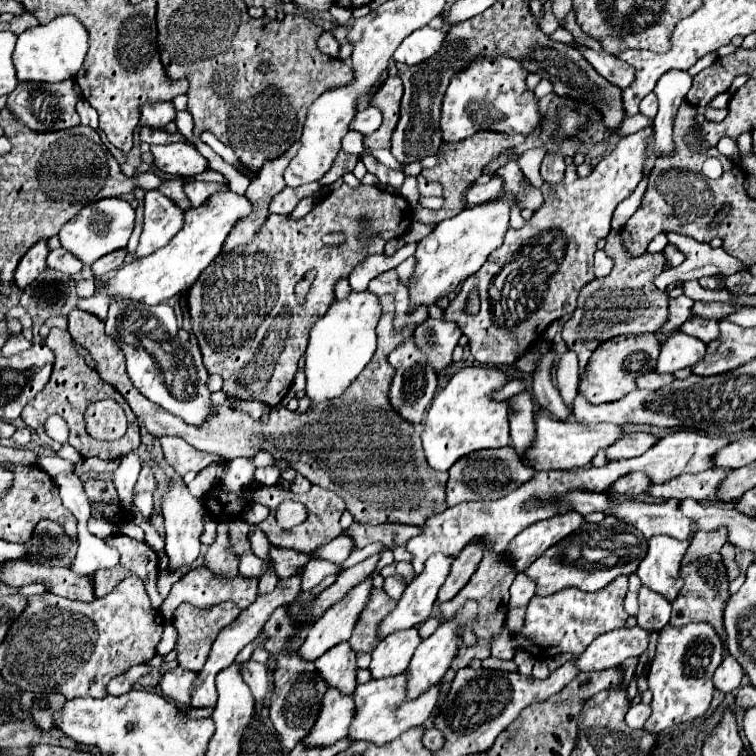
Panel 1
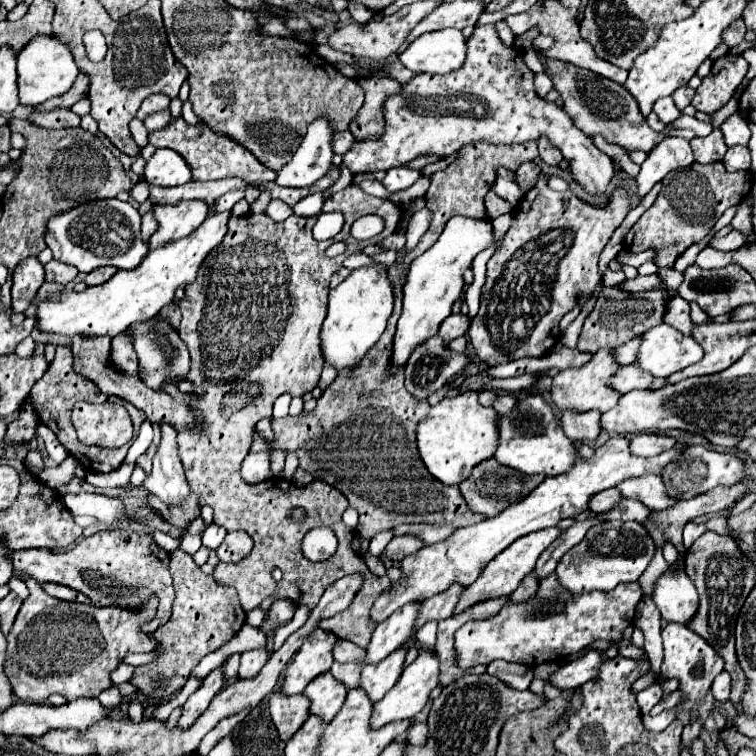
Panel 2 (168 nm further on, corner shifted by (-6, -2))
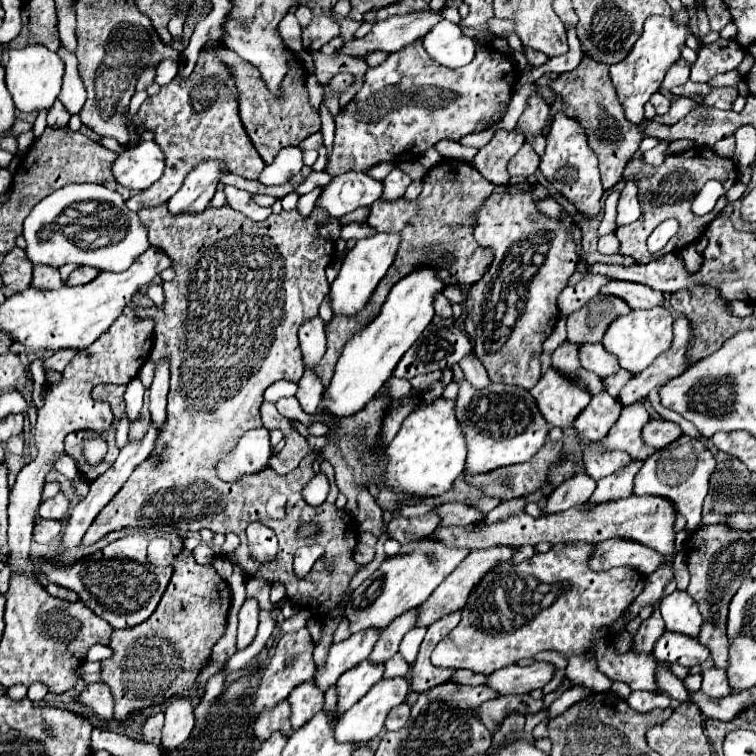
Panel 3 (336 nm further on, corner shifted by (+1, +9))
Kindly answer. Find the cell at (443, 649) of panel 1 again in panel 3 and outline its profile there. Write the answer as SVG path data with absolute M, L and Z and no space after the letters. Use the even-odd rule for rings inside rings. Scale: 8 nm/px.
M382 678L378 684L374 684L374 686L368 690L366 696L362 696L348 712L344 712L344 714L338 718L336 728L334 728L334 738L336 738L340 744L350 742L350 744L356 744L356 746L368 744L370 740L374 740L374 738L380 734L388 712L390 712L394 706L398 706L398 704L402 704L402 702L406 700L408 688L410 688L410 686L408 686L408 680L406 680L406 678L394 678L394 680L384 680L384 678Z

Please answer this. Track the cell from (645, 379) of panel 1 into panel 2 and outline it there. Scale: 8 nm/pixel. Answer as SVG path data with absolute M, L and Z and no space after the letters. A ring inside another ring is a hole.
M635 363L629 367L621 367L621 371L617 371L617 375L609 381L609 385L619 393L629 393L633 389L649 389L651 383L653 377L647 371L641 371L641 367L637 367Z

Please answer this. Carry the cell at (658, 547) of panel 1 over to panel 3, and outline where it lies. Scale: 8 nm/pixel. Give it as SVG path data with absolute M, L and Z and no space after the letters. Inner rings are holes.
M674 592L660 602L660 612L666 628L672 632L682 632L684 636L698 638L702 626L702 614L688 592Z

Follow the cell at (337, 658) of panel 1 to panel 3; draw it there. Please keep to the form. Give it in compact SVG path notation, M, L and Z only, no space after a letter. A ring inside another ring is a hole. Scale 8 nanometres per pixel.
M310 680L310 682L294 688L294 692L290 692L290 696L288 696L288 702L290 702L290 710L292 710L290 712L292 730L298 730L322 710L324 694Z

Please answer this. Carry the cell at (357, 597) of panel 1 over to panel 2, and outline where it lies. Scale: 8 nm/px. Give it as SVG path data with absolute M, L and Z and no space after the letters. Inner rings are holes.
M317 628L293 655L293 663L289 663L285 671L281 691L285 695L303 693L311 679L329 671L334 662L332 651L335 643L337 637L333 633Z

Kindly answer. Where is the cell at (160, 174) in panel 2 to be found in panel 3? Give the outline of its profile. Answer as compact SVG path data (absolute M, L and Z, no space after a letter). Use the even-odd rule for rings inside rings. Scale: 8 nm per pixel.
M138 142L114 160L114 180L130 190L146 190L164 172L164 152L156 142Z

